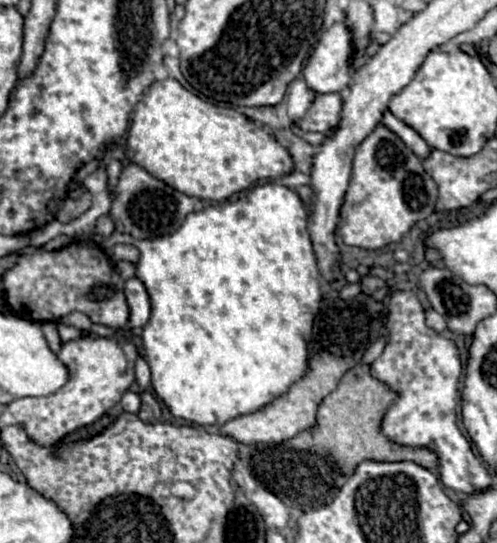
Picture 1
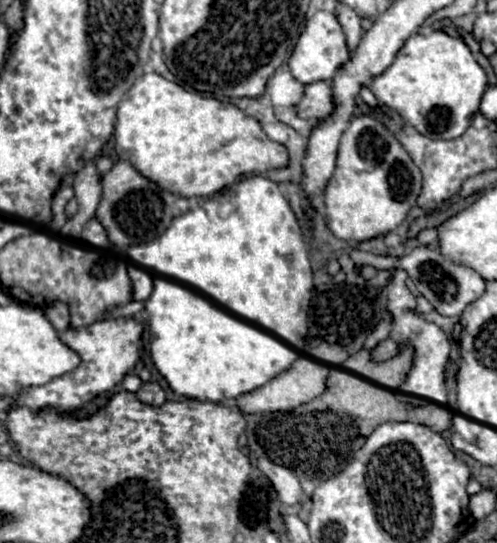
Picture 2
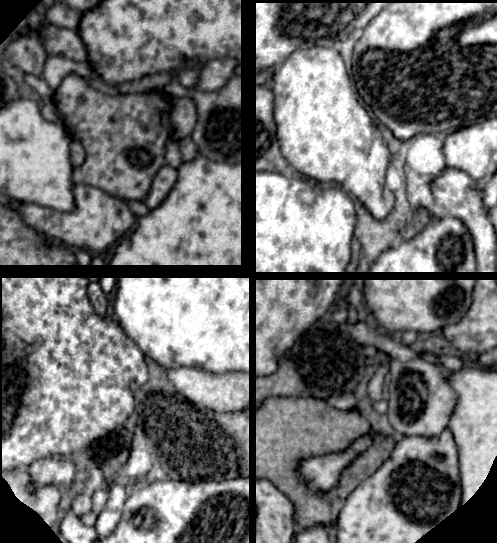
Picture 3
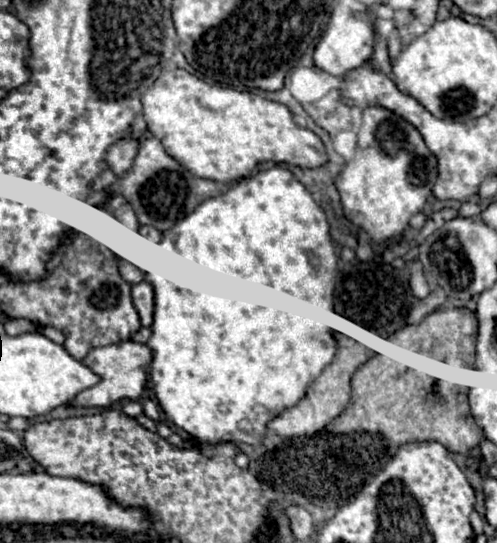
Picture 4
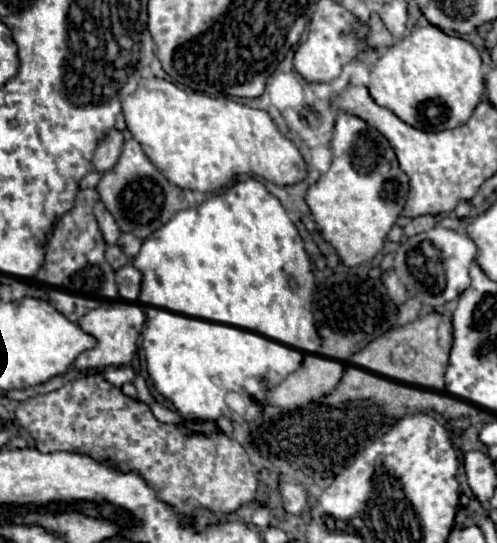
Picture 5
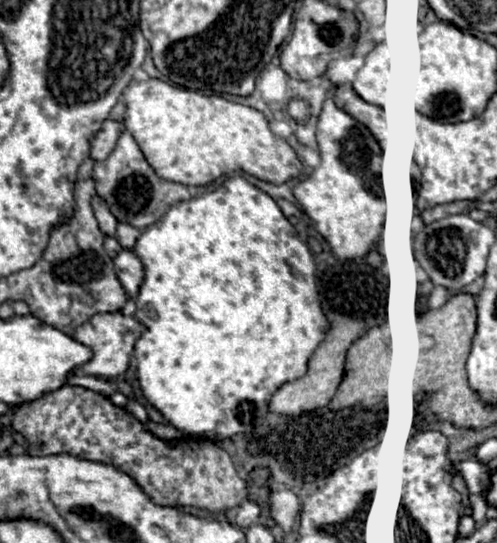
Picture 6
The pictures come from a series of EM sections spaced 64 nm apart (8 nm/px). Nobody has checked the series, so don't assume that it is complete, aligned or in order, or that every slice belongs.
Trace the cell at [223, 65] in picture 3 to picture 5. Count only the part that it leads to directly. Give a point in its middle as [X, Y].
[106, 157]

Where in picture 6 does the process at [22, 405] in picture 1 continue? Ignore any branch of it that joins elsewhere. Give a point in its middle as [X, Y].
[110, 335]

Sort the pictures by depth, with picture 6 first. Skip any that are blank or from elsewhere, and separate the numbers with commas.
6, 5, 4, 3, 2, 1

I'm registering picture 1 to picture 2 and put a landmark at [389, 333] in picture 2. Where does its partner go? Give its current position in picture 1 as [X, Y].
[398, 347]

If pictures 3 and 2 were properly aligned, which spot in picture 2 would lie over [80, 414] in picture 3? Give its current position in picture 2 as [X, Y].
[219, 495]

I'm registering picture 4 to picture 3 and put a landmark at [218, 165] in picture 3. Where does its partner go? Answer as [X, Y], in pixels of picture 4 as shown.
[176, 226]

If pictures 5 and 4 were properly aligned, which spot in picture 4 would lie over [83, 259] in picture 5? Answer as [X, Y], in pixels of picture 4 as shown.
[102, 273]

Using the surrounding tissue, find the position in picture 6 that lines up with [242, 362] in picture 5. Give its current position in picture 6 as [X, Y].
[236, 372]

